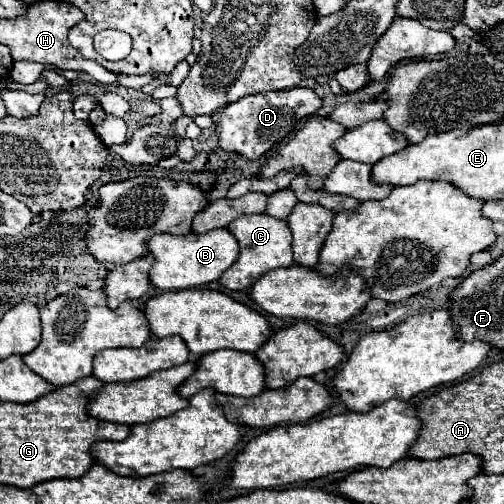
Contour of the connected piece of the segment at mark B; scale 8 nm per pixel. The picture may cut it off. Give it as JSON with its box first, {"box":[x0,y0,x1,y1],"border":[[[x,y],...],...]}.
{"box":[149,228,239,290],"border":[[[227,228],[187,236],[157,234],[149,240],[149,254],[155,258],[151,268],[151,284],[161,290],[185,290],[219,280],[221,274],[237,260],[239,244]]]}

